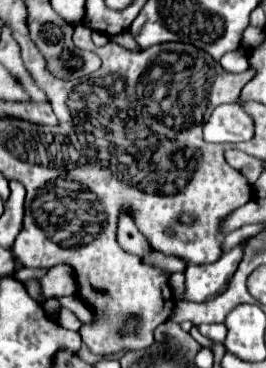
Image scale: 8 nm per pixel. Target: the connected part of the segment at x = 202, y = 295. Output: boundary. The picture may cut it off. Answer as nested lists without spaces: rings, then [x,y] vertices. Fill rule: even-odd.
[[[235,246],[227,250],[219,262],[213,264],[189,264],[185,272],[187,284],[187,300],[205,302],[217,298],[229,284],[229,278],[235,274],[239,262],[243,258],[243,246]]]

